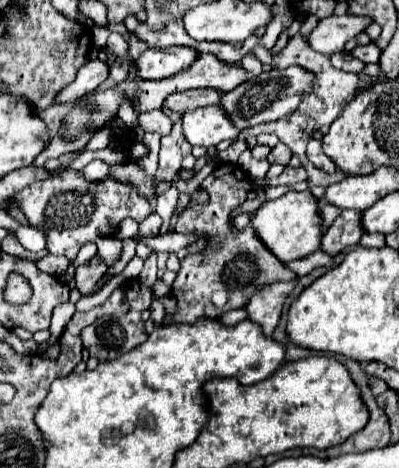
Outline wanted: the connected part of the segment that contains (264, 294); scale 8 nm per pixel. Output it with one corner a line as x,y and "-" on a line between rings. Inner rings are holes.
293,278
289,282
273,282
269,286
263,286
249,302
247,302
247,312
249,312
249,320
261,324
263,334
271,336
275,326
281,320
281,312
283,312
283,304
285,298
293,292
293,288
297,286
299,278

